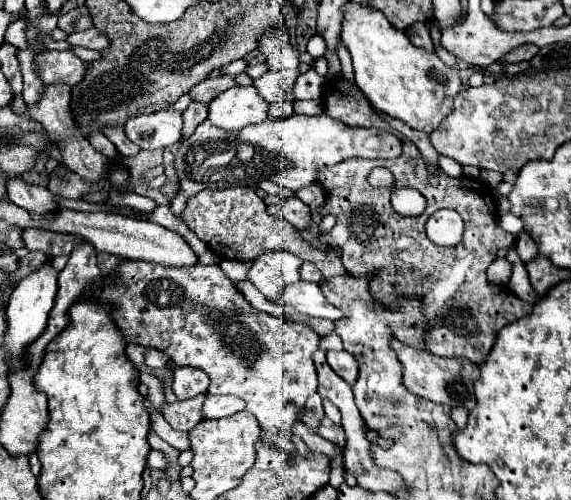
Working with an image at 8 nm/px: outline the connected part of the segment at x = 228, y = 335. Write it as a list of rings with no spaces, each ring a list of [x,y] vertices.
[[[124,260],[114,268],[112,276],[112,282],[104,278],[98,300],[112,308],[112,320],[122,332],[126,344],[156,348],[178,366],[204,370],[210,378],[208,394],[232,394],[244,398],[248,412],[252,412],[260,422],[264,444],[276,446],[288,458],[296,454],[292,444],[292,426],[298,420],[298,412],[304,408],[306,398],[316,392],[316,368],[312,354],[318,348],[318,334],[312,328],[252,308],[216,264],[168,268],[162,264],[148,264],[146,260]]]

